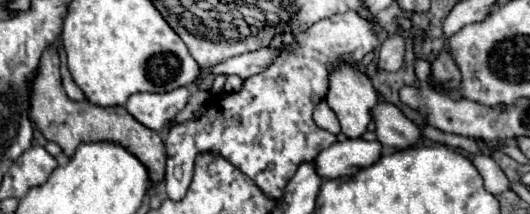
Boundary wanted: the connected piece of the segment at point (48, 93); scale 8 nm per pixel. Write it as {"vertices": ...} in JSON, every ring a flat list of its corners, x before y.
{"vertices":[[50,44,40,58,40,68,36,70,36,76,32,78,30,88,30,110,28,116,32,116,34,126,42,132,46,140,56,142,66,156,72,156,76,148,82,142,98,142,98,140,110,140,116,144,122,144,126,150,130,150,150,172,150,182,160,182,164,178,166,168,166,148,158,132,142,126,138,120,134,120,124,106,112,106,112,108,100,108,92,104,90,100,74,102,66,96,62,88,60,78,60,60,58,50,54,44]]}

